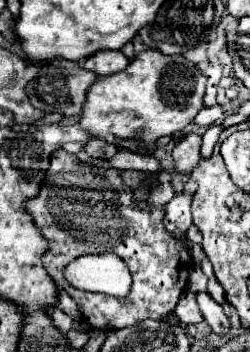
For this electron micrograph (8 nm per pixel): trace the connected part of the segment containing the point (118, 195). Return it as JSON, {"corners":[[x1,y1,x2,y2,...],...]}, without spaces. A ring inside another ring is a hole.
{"corners":[[57,150,51,158,51,166,47,172,49,184,41,186,39,196,27,202,27,210,35,220,35,226,41,230,41,234,49,240,51,248,43,256,43,266,51,274,51,278,57,282,61,290,65,290,83,310,85,322,91,324,91,328,125,328,125,326,135,326,137,322,143,322,147,318,163,318,171,314,183,294,183,262,185,262,185,286,189,278,189,266,191,266,191,252,187,248,185,240,179,240,171,236,165,226,163,226,163,216,165,216,165,206,149,206,147,202,135,202,133,188,125,186,121,180,121,170,111,168,103,162,93,162,85,164,77,156,67,154,65,150],[83,254,117,254,127,266,133,276,133,286,131,292,125,298,113,298,105,294,93,294,93,292,83,292,83,290,73,290,69,282,63,278,65,266]]}

